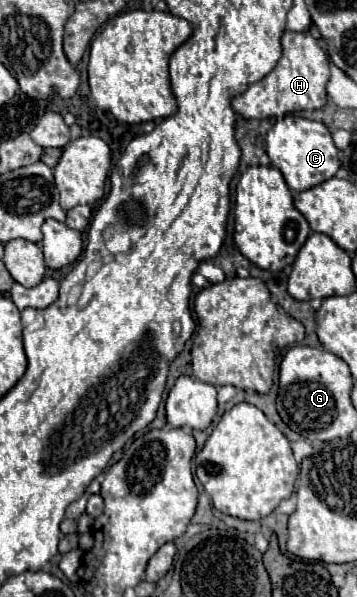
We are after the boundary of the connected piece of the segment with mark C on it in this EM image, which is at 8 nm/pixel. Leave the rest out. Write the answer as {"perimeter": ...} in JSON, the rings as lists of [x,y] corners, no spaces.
{"perimeter":[[[287,115],[271,127],[267,133],[267,155],[293,191],[311,189],[331,179],[339,169],[339,151],[333,145],[329,129],[323,123],[295,115]]]}

